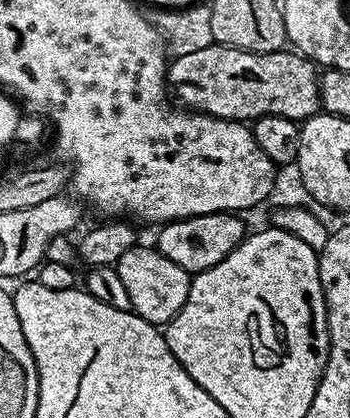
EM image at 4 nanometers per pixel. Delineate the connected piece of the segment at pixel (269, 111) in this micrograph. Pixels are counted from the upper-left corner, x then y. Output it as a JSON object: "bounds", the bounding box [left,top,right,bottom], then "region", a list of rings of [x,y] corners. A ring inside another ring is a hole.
{"bounds":[167,43,321,123],"region":[[[212,43],[201,51],[178,54],[167,68],[167,80],[191,111],[244,123],[254,123],[258,117],[284,117],[302,123],[320,112],[321,73],[302,53],[287,52],[250,53]]]}

